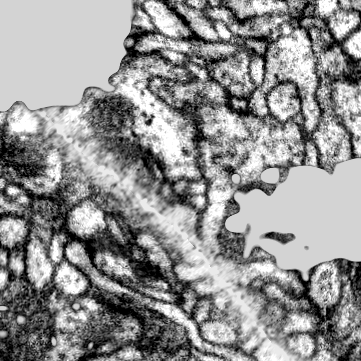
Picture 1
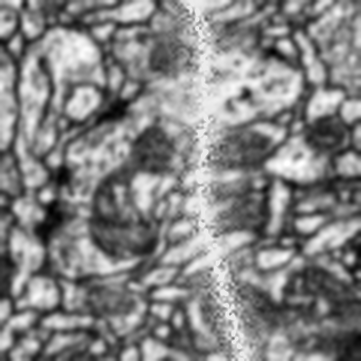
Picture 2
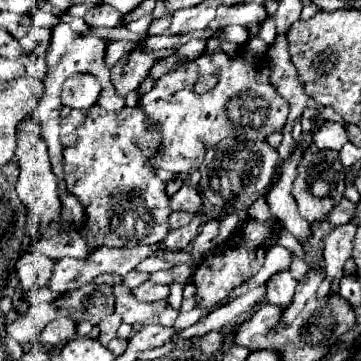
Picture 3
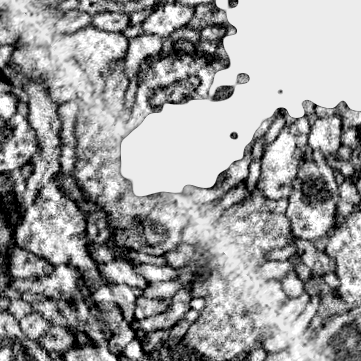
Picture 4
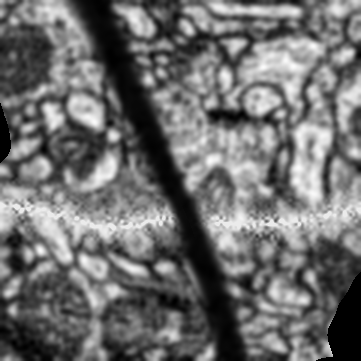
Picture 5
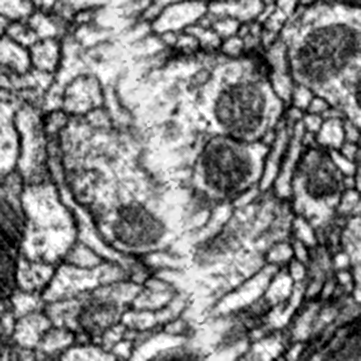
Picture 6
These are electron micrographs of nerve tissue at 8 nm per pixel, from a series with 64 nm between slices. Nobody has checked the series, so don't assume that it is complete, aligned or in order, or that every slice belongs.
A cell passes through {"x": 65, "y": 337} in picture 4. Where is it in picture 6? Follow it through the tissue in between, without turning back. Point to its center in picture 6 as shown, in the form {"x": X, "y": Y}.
{"x": 57, "y": 341}

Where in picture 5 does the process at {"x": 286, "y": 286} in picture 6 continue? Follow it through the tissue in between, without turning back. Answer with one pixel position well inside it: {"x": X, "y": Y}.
{"x": 97, "y": 267}

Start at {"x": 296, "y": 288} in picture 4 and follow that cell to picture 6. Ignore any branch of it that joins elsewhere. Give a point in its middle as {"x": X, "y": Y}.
{"x": 298, "y": 269}

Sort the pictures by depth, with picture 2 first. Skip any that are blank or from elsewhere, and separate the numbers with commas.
2, 5, 1, 3, 6, 4

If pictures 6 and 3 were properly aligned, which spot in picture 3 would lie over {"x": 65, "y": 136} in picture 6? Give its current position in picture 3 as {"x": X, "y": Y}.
{"x": 62, "y": 128}

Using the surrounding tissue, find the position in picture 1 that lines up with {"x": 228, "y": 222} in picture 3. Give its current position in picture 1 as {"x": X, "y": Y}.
{"x": 125, "y": 223}

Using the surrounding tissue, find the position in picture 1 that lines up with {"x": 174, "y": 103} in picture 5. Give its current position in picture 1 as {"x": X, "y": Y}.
{"x": 201, "y": 93}

